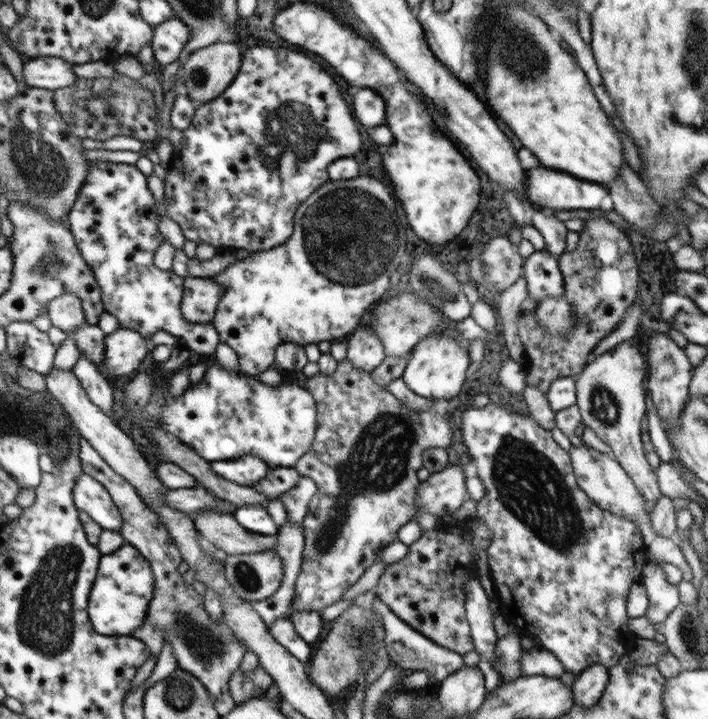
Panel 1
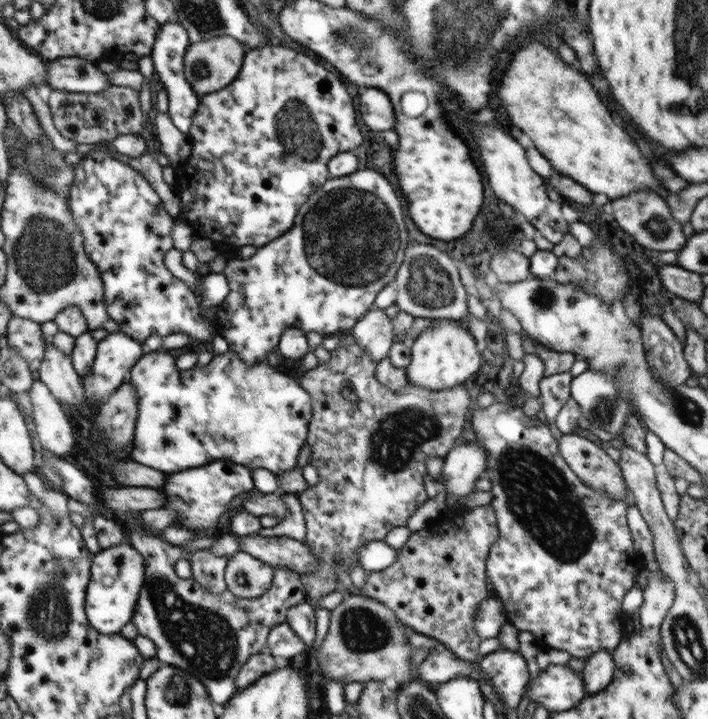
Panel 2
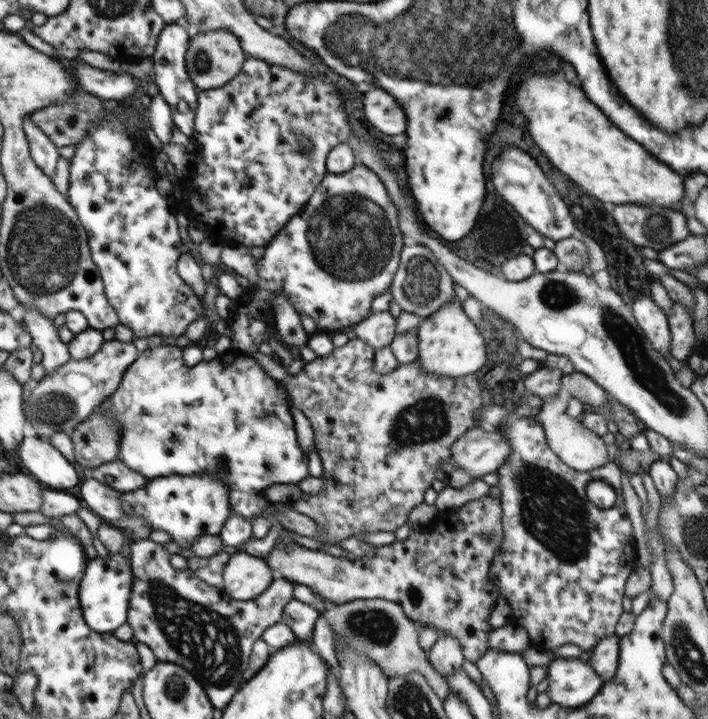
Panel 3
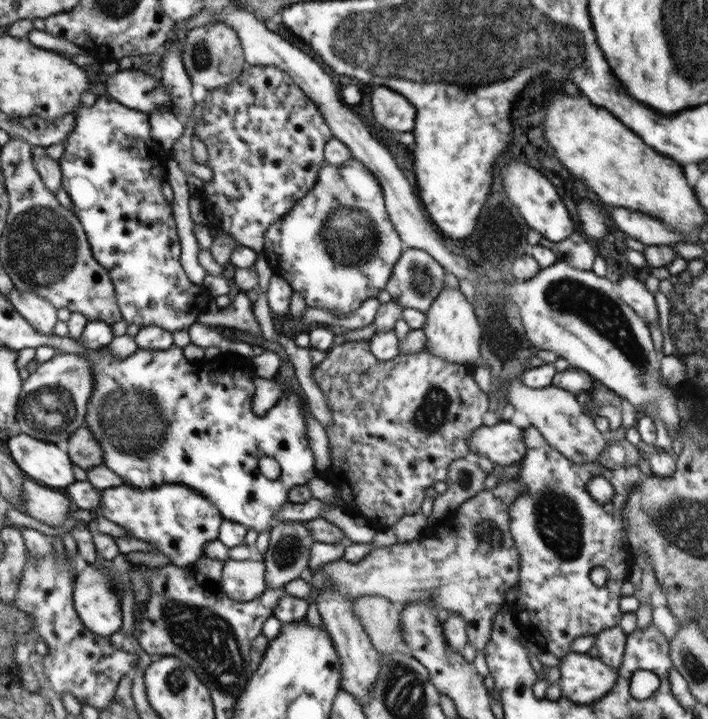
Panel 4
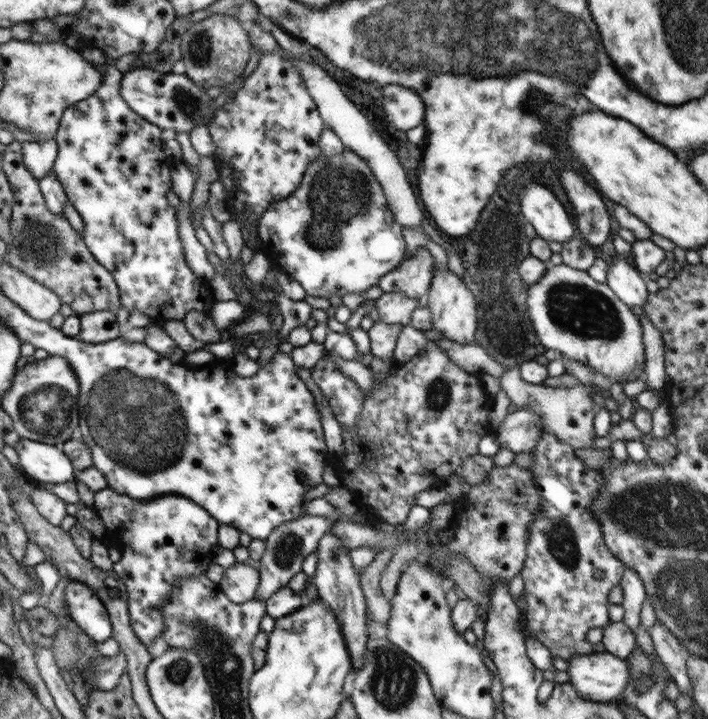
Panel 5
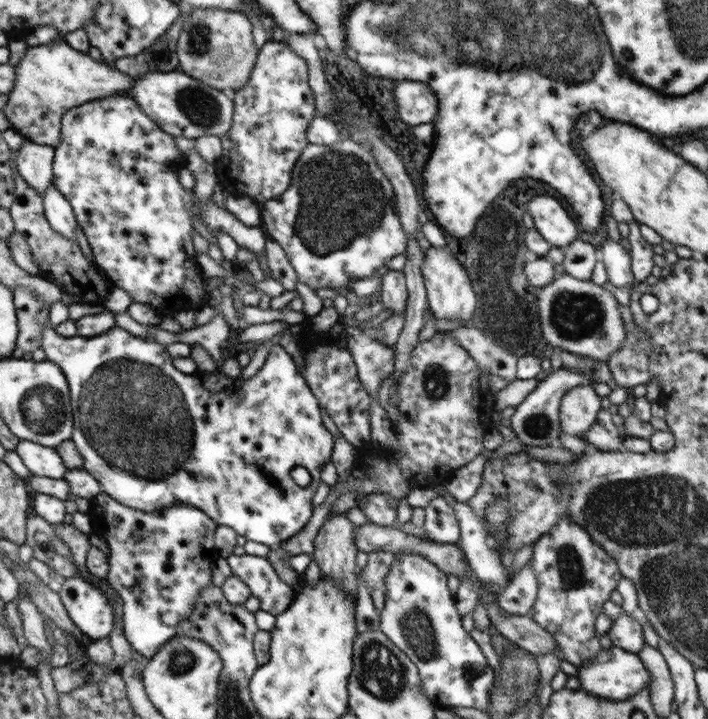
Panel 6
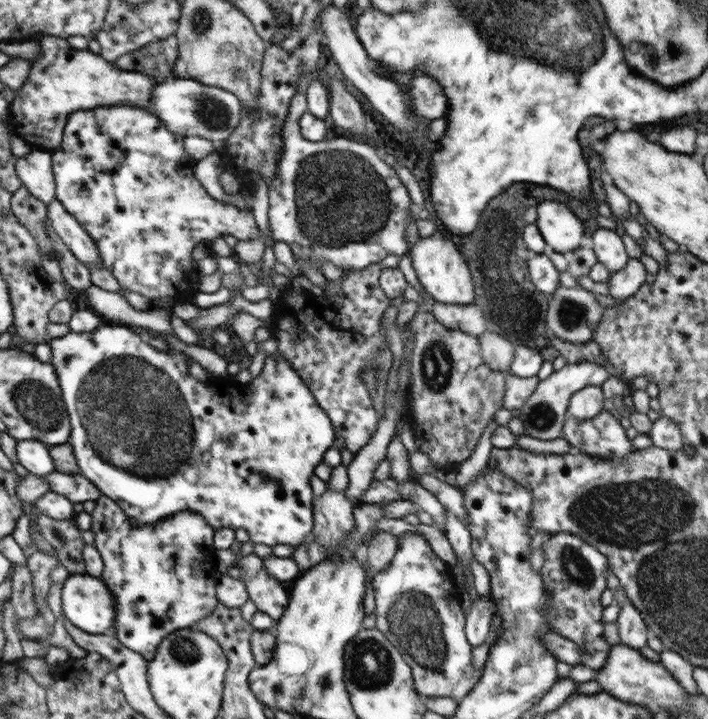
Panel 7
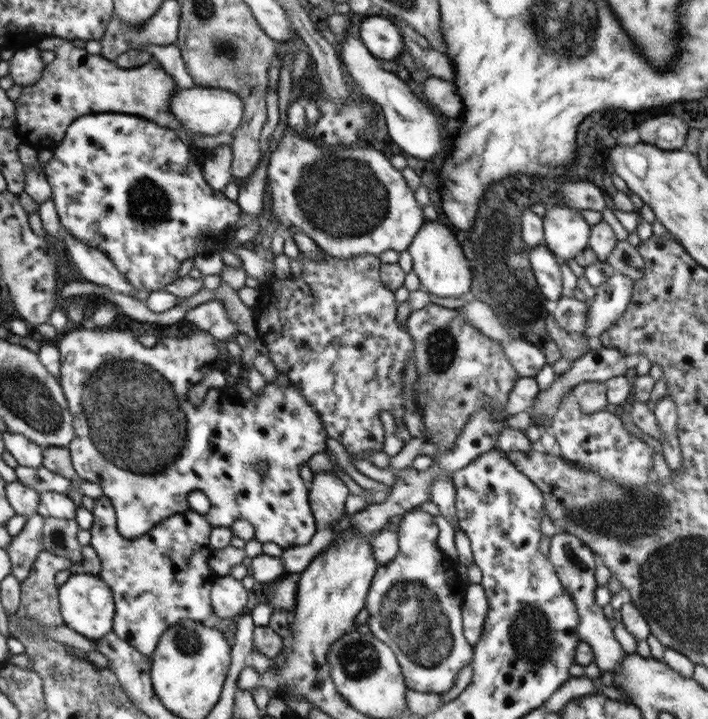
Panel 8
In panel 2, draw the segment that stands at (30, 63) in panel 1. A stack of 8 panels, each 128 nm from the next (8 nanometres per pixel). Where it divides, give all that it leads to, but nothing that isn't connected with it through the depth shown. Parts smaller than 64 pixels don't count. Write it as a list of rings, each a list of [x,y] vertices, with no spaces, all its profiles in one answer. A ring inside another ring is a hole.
[[[76,57],[50,61],[45,82],[52,90],[79,93],[97,93],[112,85],[109,78],[98,70],[96,63]]]

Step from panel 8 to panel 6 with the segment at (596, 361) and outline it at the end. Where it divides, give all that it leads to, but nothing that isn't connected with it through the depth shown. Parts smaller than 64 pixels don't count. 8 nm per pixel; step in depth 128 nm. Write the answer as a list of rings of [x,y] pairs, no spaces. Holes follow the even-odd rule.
[[[565,369],[552,371],[546,379],[537,382],[536,389],[516,407],[516,413],[511,417],[511,430],[515,434],[515,438],[528,447],[548,447],[555,444],[562,437],[562,425],[560,425],[560,402],[562,402],[562,398],[576,386],[593,384],[592,379],[586,379],[586,375],[581,373],[572,373]]]

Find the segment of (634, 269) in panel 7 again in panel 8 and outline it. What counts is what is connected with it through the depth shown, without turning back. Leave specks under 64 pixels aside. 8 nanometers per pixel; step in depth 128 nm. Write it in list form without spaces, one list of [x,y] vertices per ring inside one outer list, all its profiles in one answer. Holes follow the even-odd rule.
[[[615,272],[597,287],[594,299],[588,301],[589,313],[584,335],[589,339],[599,338],[604,331],[612,328],[630,302],[634,285],[632,278]]]

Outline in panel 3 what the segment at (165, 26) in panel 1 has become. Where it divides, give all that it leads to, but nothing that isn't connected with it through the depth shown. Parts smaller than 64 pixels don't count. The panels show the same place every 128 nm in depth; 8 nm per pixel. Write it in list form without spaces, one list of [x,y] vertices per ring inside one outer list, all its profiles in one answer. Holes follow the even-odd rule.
[[[168,23],[166,28],[160,32],[158,46],[150,59],[158,92],[169,104],[176,128],[191,137],[195,132],[194,110],[197,110],[197,86],[190,80],[187,64],[184,64],[184,54],[187,54],[186,48],[190,48],[186,30],[182,26],[178,26],[177,23]]]

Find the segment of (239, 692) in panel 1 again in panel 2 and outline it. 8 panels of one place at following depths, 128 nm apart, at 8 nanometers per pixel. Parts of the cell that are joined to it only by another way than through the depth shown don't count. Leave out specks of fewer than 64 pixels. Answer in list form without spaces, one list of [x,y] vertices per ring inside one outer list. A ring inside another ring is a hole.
[[[268,651],[254,654],[247,658],[234,680],[236,690],[244,690],[248,685],[254,684],[261,676],[280,668],[284,660],[276,658]]]

